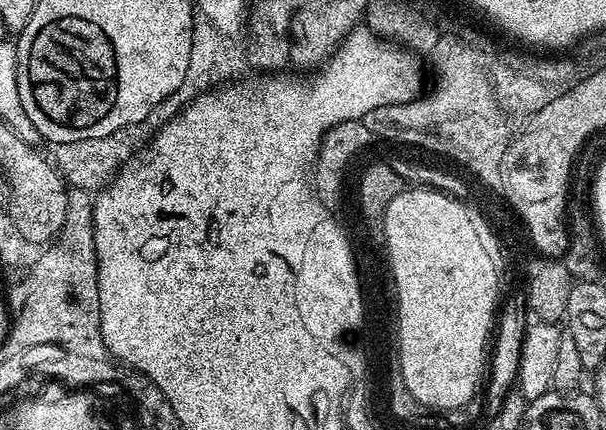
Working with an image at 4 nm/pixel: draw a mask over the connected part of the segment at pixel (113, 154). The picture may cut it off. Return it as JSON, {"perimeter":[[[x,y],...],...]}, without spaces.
{"perimeter":[[[162,101],[152,113],[138,124],[129,124],[120,131],[114,132],[104,139],[82,139],[76,143],[64,143],[55,146],[56,168],[63,176],[63,180],[74,190],[86,189],[91,193],[97,192],[117,176],[118,170],[128,162],[135,153],[148,142],[158,130],[170,121],[172,116],[170,101]]]}

